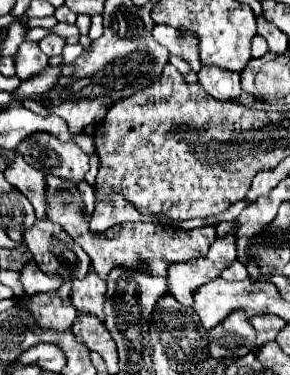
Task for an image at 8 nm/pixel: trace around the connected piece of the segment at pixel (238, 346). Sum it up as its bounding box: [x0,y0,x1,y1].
[207,310,255,358]

